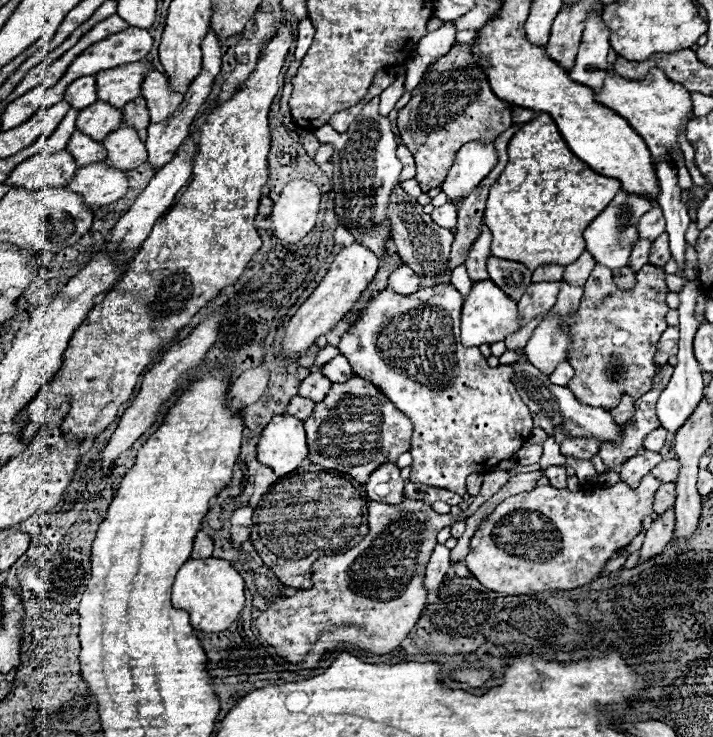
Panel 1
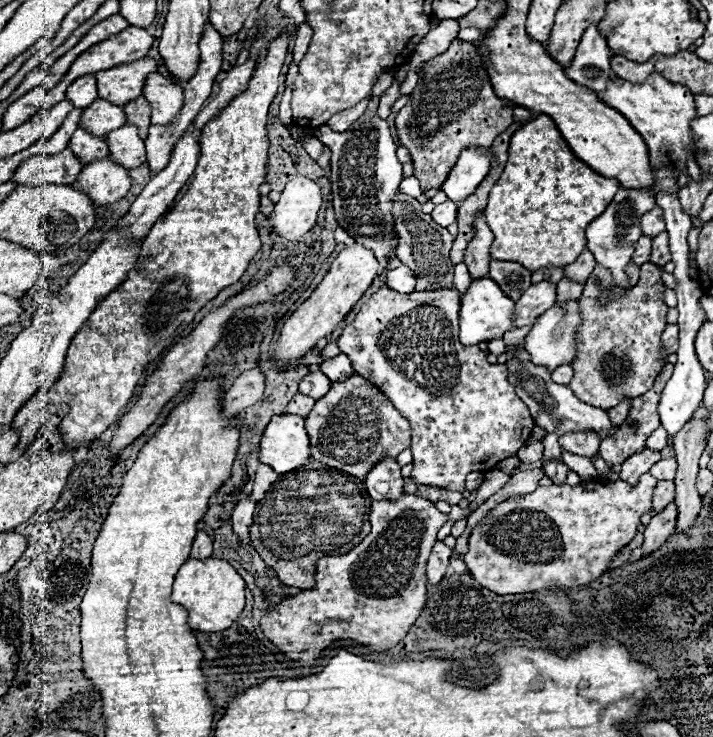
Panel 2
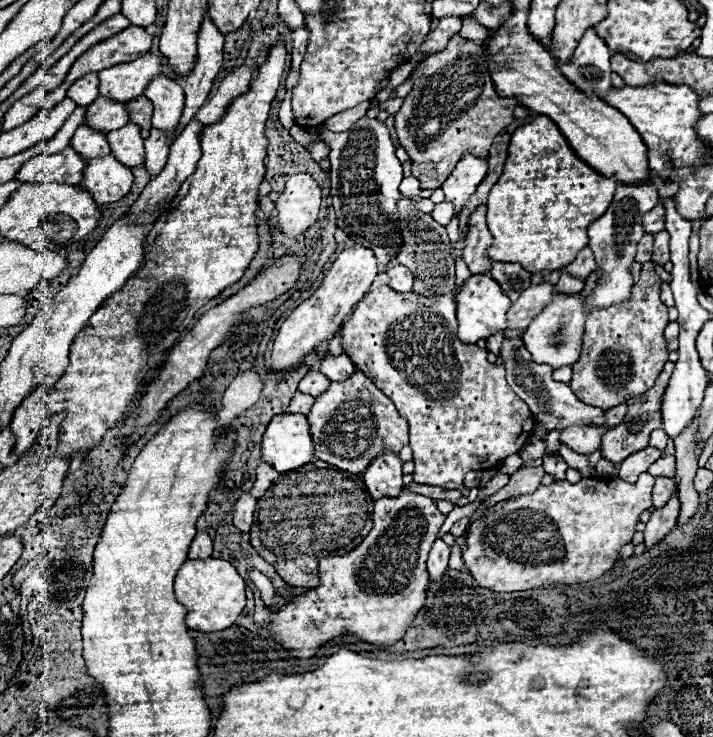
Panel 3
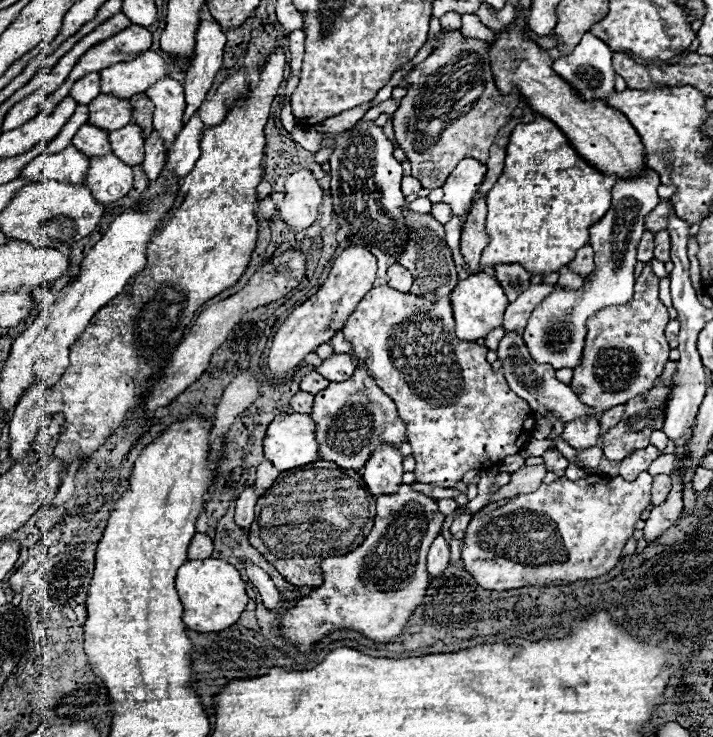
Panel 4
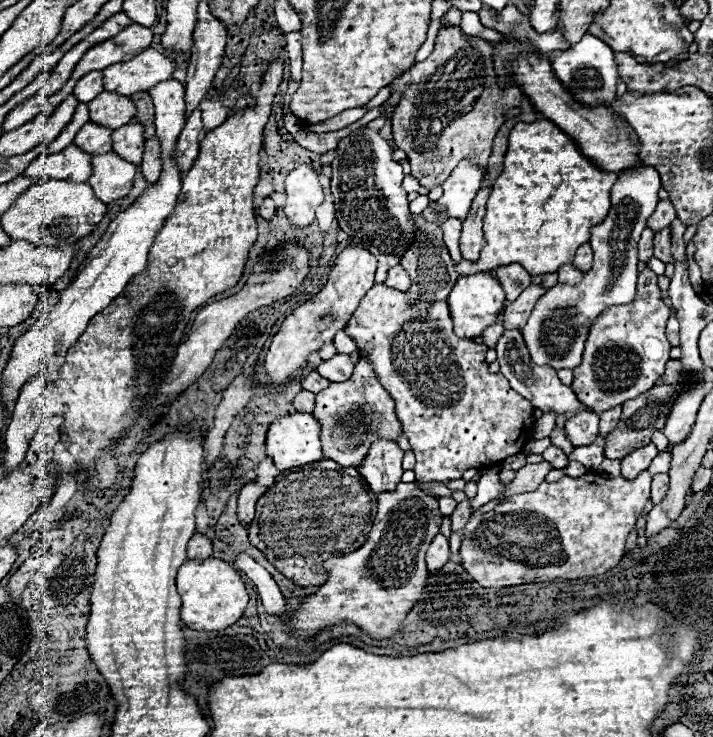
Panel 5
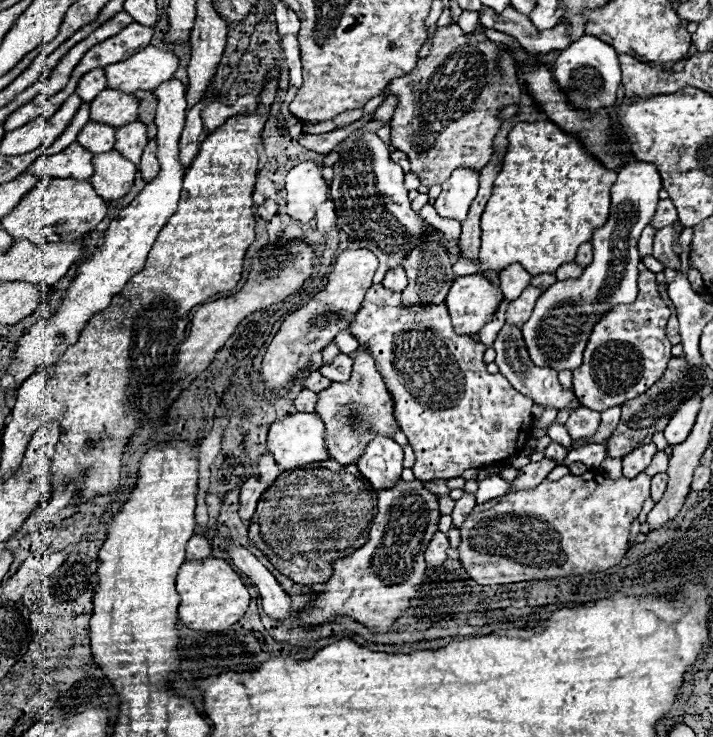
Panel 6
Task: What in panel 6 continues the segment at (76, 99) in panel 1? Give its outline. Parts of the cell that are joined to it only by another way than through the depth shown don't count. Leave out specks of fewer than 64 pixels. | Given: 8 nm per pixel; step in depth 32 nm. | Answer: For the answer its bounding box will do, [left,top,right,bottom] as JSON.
[76,68,106,102]

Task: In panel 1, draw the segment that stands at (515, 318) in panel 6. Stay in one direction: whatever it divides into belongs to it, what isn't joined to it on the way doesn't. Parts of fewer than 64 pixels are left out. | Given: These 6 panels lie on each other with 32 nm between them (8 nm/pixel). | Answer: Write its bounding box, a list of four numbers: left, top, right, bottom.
[516,282,558,324]

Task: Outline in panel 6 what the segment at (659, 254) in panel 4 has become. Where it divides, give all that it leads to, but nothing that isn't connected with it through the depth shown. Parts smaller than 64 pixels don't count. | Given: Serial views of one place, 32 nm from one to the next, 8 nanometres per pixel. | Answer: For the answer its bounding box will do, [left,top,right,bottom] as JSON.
[652,224,680,268]

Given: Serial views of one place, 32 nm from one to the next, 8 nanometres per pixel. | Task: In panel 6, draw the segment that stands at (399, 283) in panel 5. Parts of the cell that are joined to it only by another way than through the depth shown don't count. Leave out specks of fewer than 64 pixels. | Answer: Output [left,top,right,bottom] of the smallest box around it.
[382,266,406,292]

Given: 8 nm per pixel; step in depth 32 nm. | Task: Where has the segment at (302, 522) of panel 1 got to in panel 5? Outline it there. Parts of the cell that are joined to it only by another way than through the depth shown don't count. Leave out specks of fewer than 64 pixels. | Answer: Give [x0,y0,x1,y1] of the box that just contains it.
[248,460,376,586]

